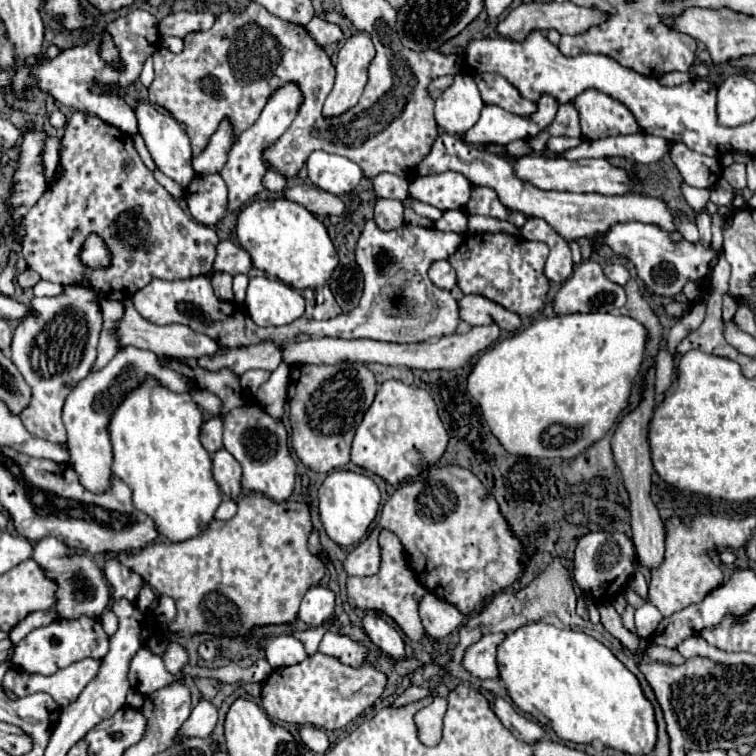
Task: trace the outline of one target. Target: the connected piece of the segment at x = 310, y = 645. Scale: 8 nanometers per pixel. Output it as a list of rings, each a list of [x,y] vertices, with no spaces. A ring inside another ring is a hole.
[[[332,617],[317,628],[305,631],[294,631],[294,636],[304,644],[307,655],[313,655],[318,651],[318,646],[323,635],[328,631],[329,626],[336,621],[337,617]]]

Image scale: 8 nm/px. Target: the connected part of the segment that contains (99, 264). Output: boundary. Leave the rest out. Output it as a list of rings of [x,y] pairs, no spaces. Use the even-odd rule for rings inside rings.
[[[96,233],[88,235],[80,249],[80,263],[86,269],[106,269],[110,261],[112,261],[112,253],[104,243],[104,239]]]

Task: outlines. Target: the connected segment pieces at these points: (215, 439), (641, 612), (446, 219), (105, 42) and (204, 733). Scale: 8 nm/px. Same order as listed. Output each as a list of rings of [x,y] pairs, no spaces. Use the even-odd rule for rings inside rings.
[[[212,417],[206,419],[200,427],[200,443],[204,445],[204,449],[212,455],[222,447],[222,419],[220,417]]]
[[[644,603],[640,609],[636,609],[634,621],[636,621],[636,633],[648,639],[652,637],[652,633],[656,633],[656,627],[662,621],[662,613],[652,603]]]
[[[460,209],[444,211],[442,217],[434,221],[434,227],[440,231],[466,233],[468,231],[468,214]]]
[[[102,35],[102,43],[100,43],[100,55],[106,59],[106,61],[114,61],[116,59],[116,47],[112,45],[112,39],[108,35]]]
[[[200,701],[190,717],[182,723],[178,735],[180,737],[210,737],[212,731],[214,731],[214,725],[216,725],[216,719],[218,719],[218,713],[216,713],[216,707],[210,703],[210,701]]]

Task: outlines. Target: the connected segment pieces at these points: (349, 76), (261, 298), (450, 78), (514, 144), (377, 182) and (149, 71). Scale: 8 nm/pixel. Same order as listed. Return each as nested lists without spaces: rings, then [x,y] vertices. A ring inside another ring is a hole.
[[[366,33],[352,35],[340,47],[336,59],[336,83],[322,109],[326,119],[338,117],[358,103],[364,81],[368,79],[368,61],[372,61],[372,53],[372,41]]]
[[[252,277],[246,291],[244,307],[252,321],[260,327],[288,325],[304,315],[302,295],[282,281],[268,277]]]
[[[444,75],[444,77],[434,79],[432,85],[430,85],[430,95],[432,95],[432,99],[438,99],[452,83],[454,83],[454,75]]]
[[[516,139],[516,141],[510,141],[508,145],[506,145],[506,149],[508,149],[508,153],[512,153],[512,157],[524,157],[524,155],[530,155],[532,153],[532,149],[530,149],[530,145],[528,145],[528,141],[524,141],[524,139]]]
[[[378,173],[372,177],[372,185],[376,195],[384,199],[404,199],[408,195],[408,181],[394,173]]]
[[[152,56],[149,57],[142,69],[139,80],[145,87],[149,87],[155,77]]]

